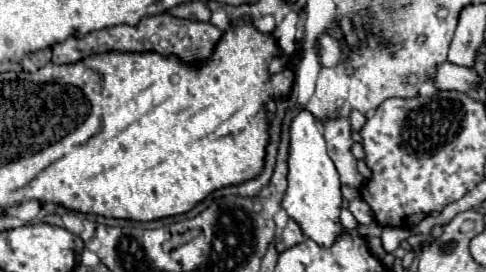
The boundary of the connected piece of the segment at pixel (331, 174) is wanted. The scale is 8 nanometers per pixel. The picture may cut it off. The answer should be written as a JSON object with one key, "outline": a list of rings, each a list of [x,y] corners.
{"outline":[[[302,109],[290,123],[290,153],[288,153],[288,189],[282,199],[286,213],[300,225],[302,233],[320,247],[330,247],[342,233],[340,225],[340,177],[326,153],[326,141],[318,129],[316,117]]]}

